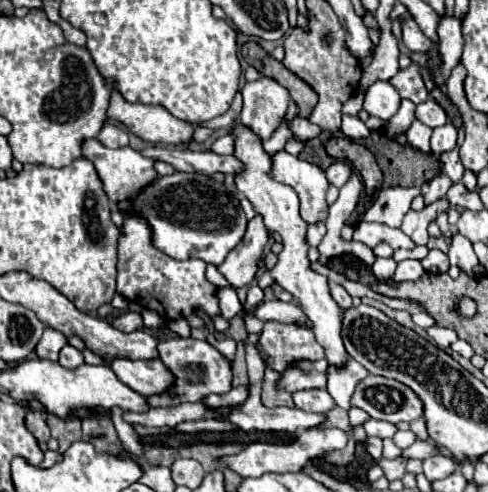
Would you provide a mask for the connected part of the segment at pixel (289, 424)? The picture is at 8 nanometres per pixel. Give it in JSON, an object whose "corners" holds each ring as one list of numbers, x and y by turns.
{"corners":[[247,317,245,319,245,325,249,329,249,343,247,343,247,369,249,369,249,375,253,375,253,387,249,389,249,401,245,401,245,405,235,405,229,409,229,417,219,417,221,421,227,421,243,431,287,431,287,433,295,433,297,429,311,429,315,425,319,425,321,421,325,421,325,415,317,415,317,413,305,413,301,409,289,409,289,407,273,407,273,409,267,409,263,403,261,403,261,383,263,383,263,361,255,349,255,341,263,329,263,321,257,319,257,317]]}

